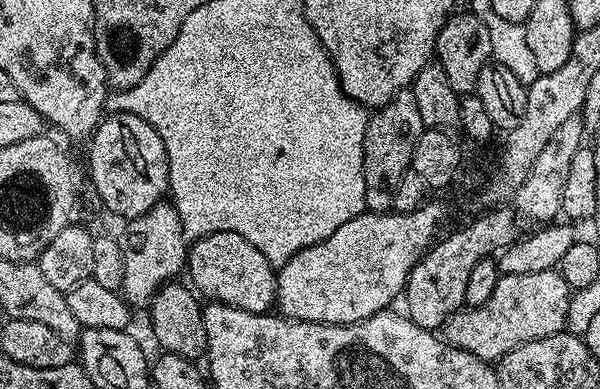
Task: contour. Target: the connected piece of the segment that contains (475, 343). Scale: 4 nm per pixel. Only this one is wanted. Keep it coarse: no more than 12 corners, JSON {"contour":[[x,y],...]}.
{"contour":[[560,270],[502,275],[443,338],[486,361],[566,330]]}

